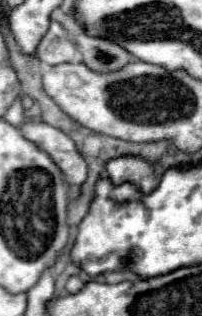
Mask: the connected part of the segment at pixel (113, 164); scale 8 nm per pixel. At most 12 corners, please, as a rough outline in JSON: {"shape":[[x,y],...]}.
{"shape":[[121,155],[107,161],[107,177],[131,181],[149,193],[155,171],[147,159]]}

